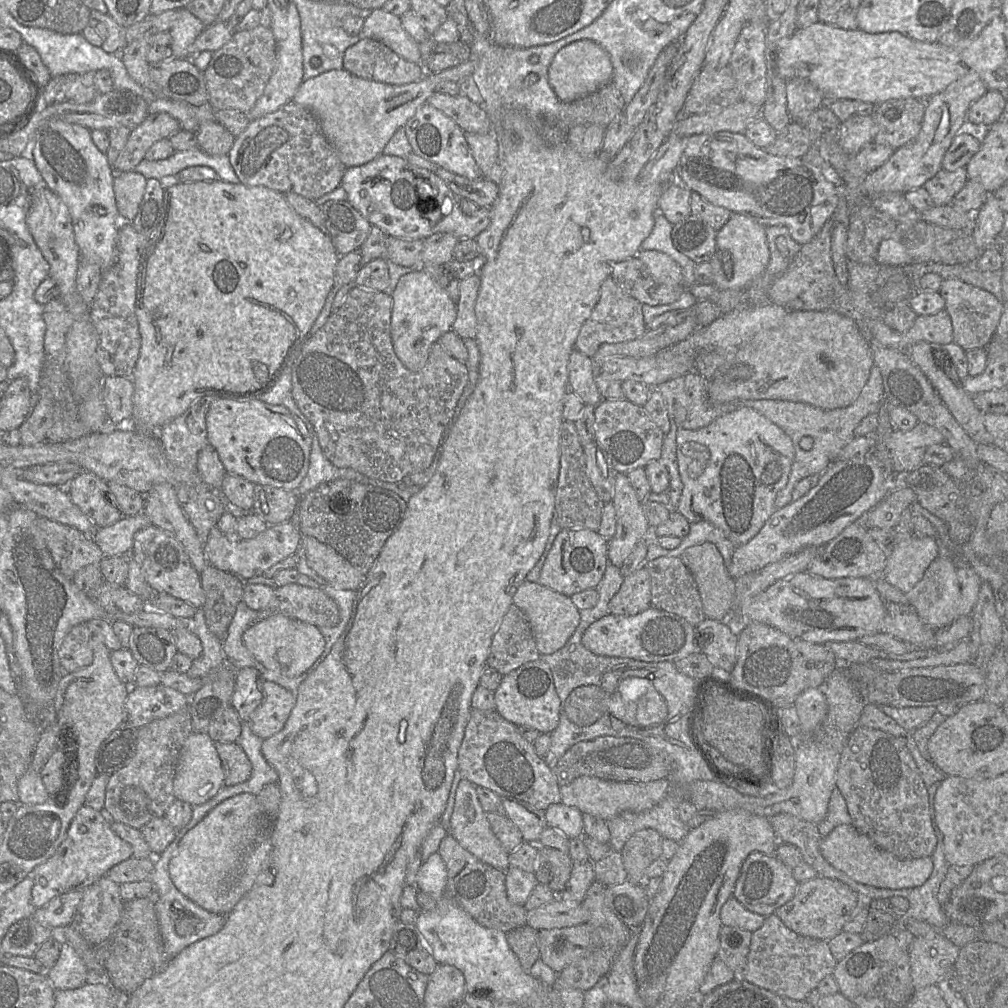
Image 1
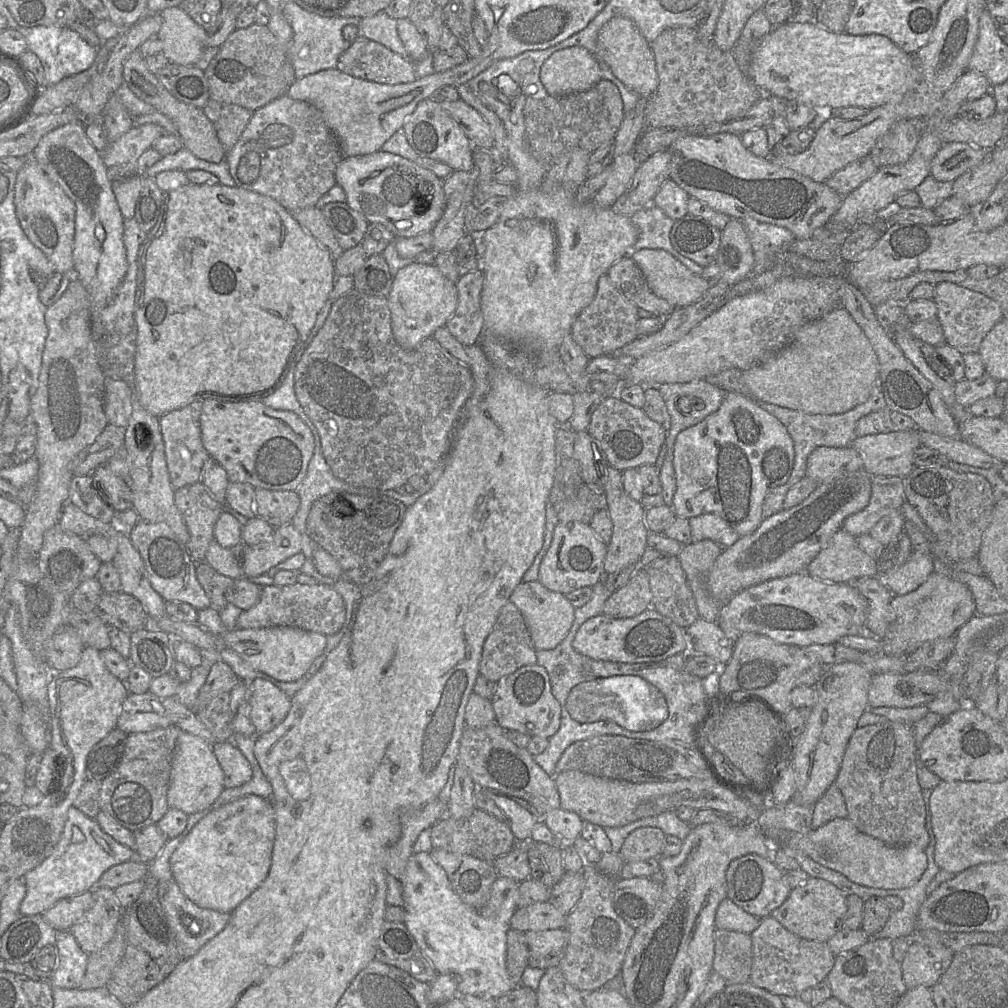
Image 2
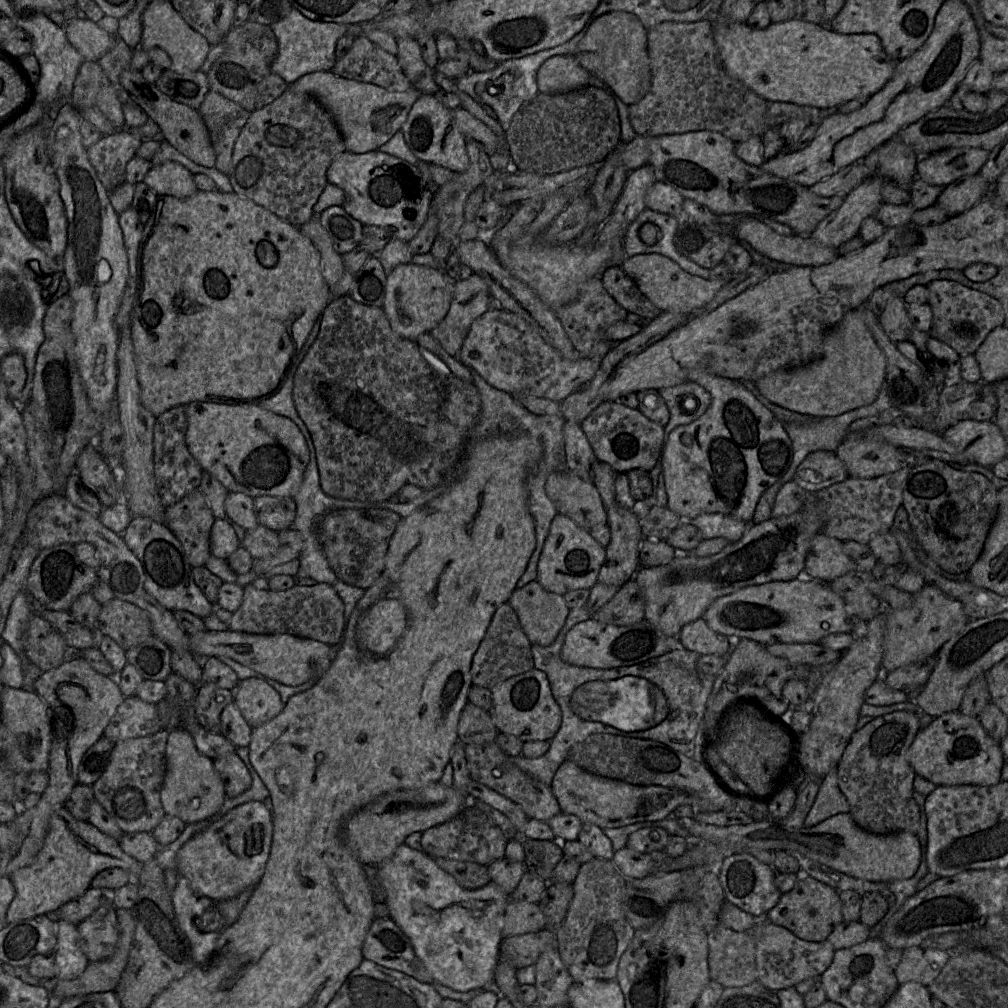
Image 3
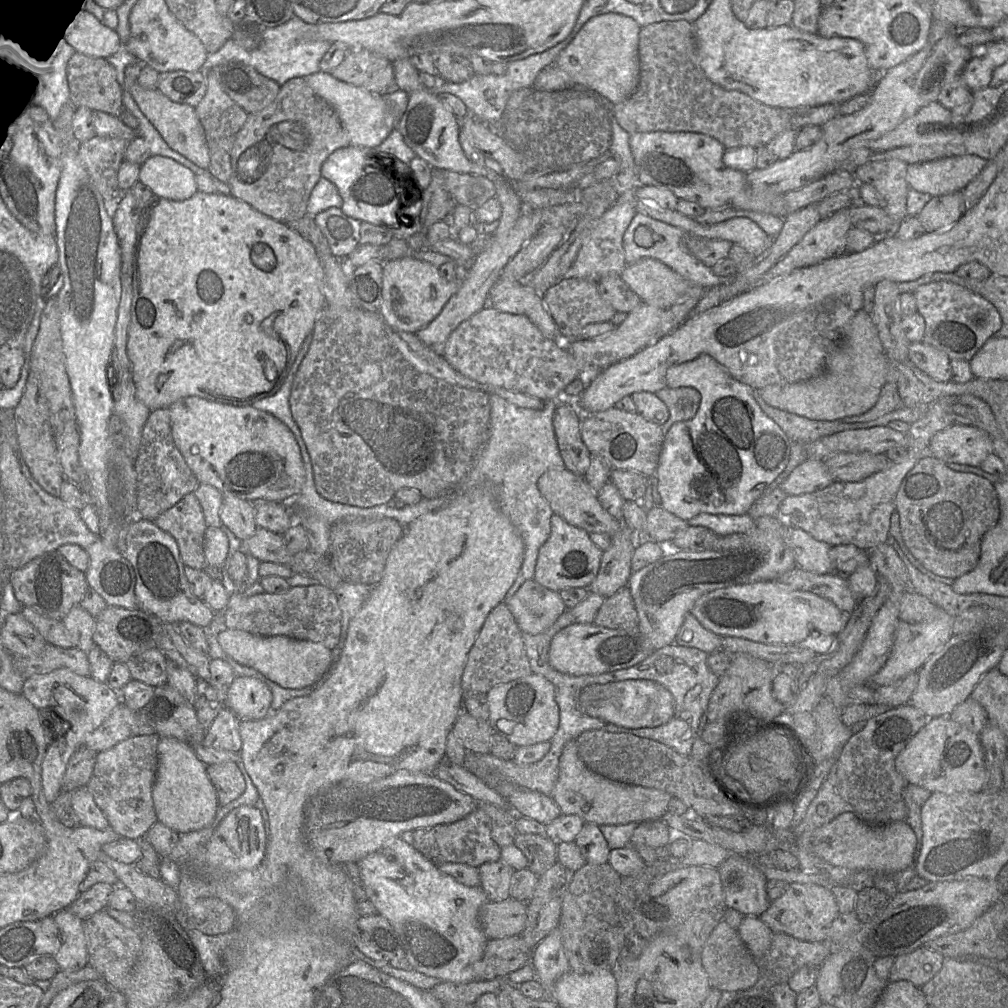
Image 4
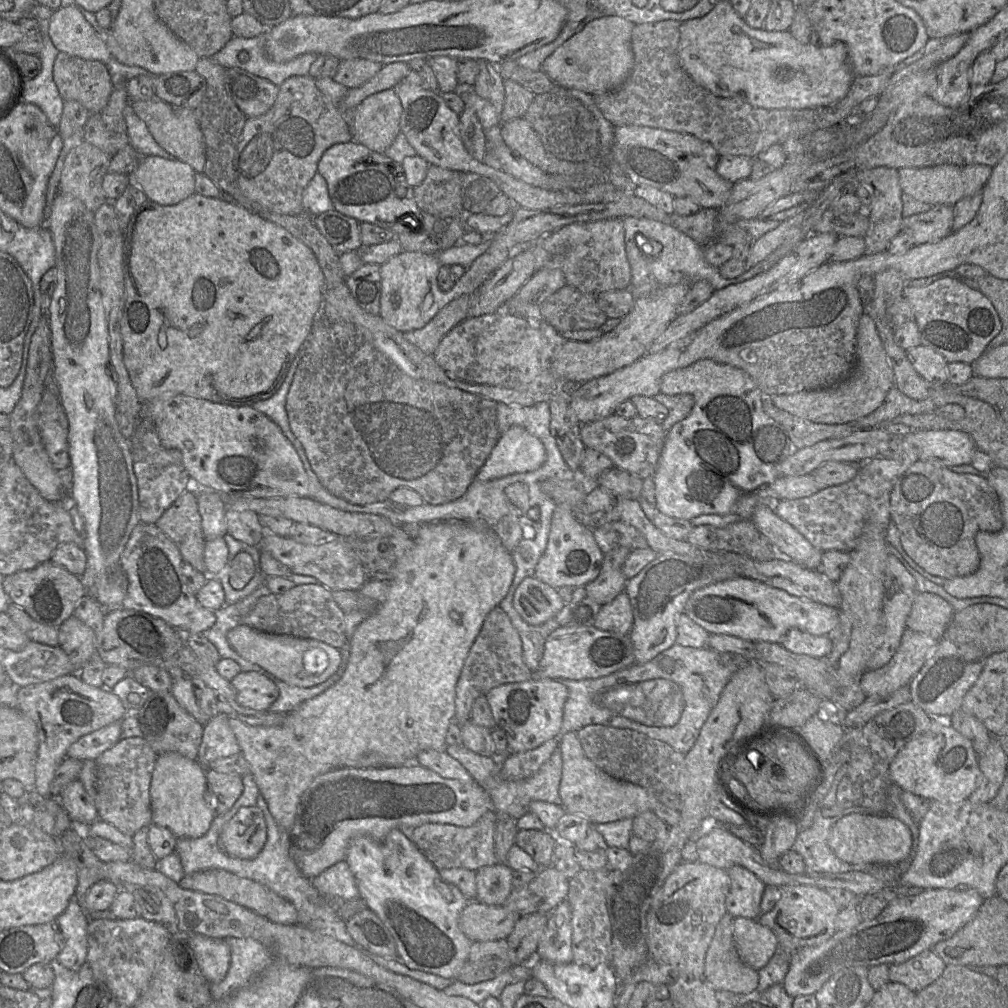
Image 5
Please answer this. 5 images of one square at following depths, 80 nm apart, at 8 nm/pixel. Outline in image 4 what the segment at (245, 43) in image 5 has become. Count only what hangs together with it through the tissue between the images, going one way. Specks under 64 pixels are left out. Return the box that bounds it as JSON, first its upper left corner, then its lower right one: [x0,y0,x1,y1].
[199,15,332,85]

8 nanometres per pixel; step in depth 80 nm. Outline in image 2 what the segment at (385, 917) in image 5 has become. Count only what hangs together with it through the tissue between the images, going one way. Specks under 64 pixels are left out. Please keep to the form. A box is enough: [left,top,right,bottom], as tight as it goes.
[400,852,520,999]

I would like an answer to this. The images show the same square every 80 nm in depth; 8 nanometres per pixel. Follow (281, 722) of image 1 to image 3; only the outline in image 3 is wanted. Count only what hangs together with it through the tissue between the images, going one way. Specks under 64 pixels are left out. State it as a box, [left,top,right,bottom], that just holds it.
[233,678,285,728]

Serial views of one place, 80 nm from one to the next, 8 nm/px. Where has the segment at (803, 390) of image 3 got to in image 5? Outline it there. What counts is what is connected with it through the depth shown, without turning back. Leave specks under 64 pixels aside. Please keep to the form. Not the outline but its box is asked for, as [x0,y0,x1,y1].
[770,313,894,424]

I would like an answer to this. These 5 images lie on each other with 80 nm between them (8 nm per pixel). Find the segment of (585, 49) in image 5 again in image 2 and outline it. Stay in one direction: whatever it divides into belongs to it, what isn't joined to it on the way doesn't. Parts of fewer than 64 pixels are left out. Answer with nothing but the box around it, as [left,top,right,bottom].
[596,16,658,98]

